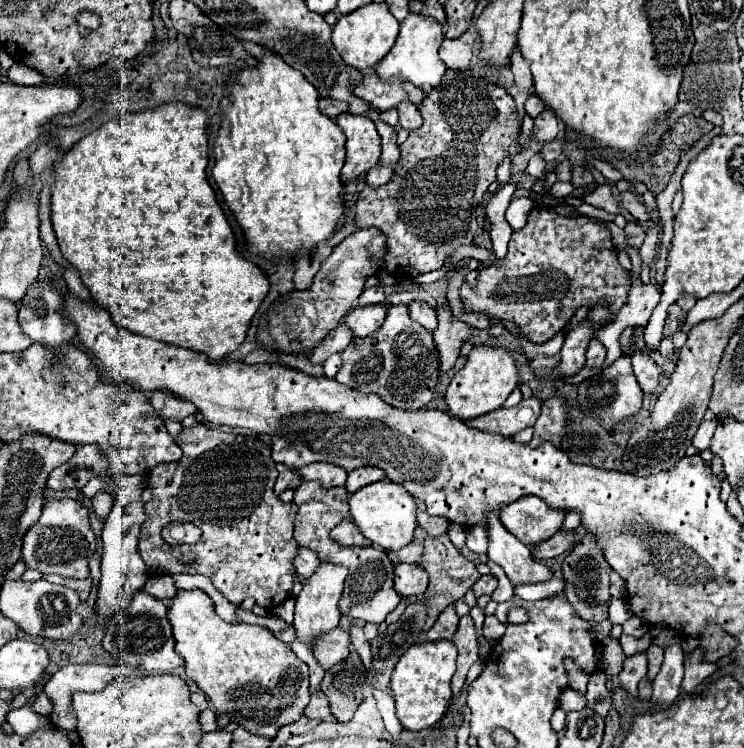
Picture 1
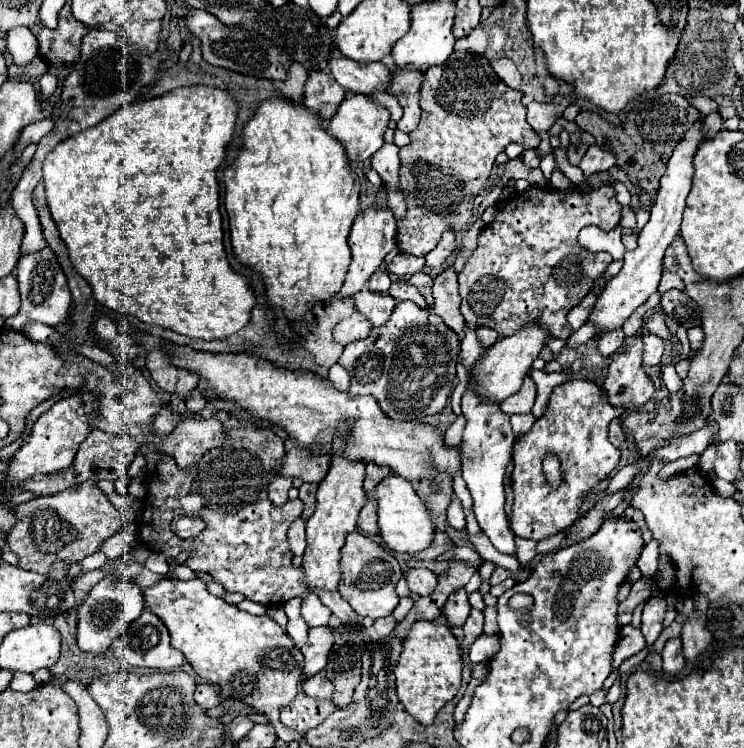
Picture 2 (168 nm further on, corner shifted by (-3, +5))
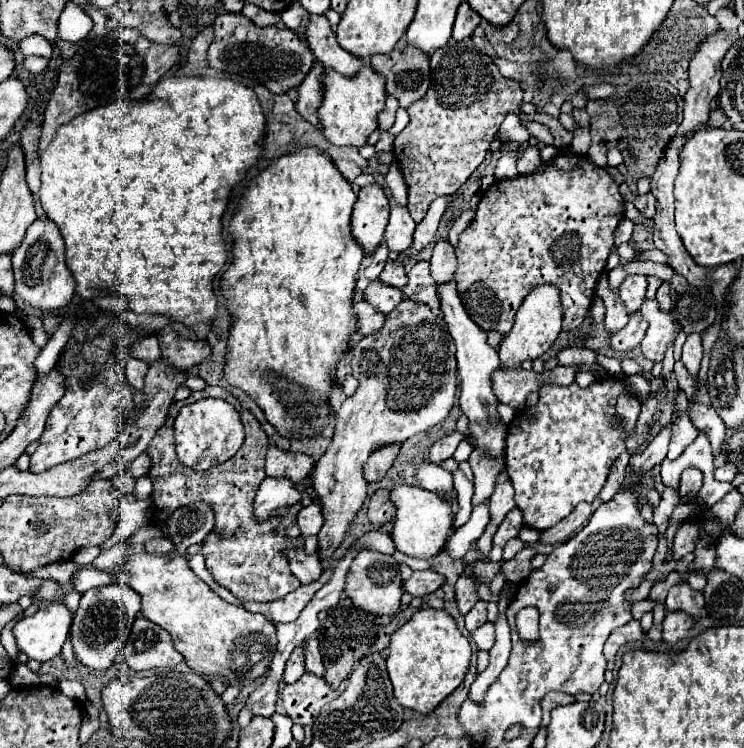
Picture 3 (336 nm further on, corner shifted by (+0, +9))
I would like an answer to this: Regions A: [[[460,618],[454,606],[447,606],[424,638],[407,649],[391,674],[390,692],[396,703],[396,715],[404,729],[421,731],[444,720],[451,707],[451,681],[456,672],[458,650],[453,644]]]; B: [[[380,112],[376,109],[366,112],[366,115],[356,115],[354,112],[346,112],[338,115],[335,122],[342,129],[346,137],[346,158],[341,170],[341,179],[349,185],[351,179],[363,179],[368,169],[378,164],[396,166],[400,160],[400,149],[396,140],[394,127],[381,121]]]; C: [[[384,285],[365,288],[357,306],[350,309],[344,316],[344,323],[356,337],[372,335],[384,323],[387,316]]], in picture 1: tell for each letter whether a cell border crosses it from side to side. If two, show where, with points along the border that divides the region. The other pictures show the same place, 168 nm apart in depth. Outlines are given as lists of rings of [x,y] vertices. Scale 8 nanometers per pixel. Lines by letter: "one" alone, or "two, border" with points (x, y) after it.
A: two, border (423, 638), (429, 640), (442, 638), (451, 640)
B: two, border (365, 115), (374, 123), (380, 138), (381, 152), (378, 163)
C: two, border (384, 303), (370, 304), (357, 305)

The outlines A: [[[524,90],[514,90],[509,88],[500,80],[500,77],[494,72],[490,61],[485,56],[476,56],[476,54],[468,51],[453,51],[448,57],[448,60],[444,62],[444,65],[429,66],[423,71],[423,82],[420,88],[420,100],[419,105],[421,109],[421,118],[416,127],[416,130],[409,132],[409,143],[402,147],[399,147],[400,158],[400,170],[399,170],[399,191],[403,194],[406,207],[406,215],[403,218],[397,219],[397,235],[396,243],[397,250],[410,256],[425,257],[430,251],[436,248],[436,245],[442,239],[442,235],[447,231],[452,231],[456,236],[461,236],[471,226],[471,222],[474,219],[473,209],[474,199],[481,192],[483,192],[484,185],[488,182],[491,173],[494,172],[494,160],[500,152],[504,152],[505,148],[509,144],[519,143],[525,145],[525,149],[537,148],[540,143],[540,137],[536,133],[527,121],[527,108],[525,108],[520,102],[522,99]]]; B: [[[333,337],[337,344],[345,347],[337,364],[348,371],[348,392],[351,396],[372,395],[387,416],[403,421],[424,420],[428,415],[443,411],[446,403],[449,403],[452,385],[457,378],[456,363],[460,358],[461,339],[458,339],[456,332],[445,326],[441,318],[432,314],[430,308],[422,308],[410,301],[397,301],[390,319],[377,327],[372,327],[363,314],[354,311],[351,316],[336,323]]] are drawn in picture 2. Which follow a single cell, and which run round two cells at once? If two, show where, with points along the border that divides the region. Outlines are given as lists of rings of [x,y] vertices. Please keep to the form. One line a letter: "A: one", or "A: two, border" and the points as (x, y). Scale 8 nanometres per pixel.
A: one
B: two, border (372, 327), (366, 337), (355, 339), (344, 346)

